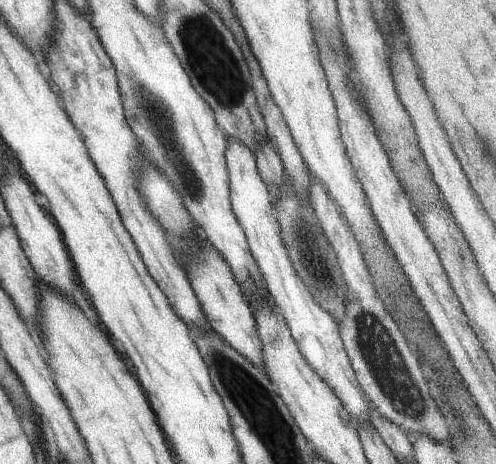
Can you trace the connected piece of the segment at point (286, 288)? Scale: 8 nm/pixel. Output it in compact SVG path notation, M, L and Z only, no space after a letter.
M228 137L225 155L232 210L244 231L250 252L263 276L266 292L283 314L292 338L314 372L330 385L356 424L370 423L369 402L360 388L349 356L344 350L338 322L329 312L322 310L316 304L304 281L294 270L294 265L287 255L280 236L281 230L273 209L272 194L258 172L254 153L238 139Z

